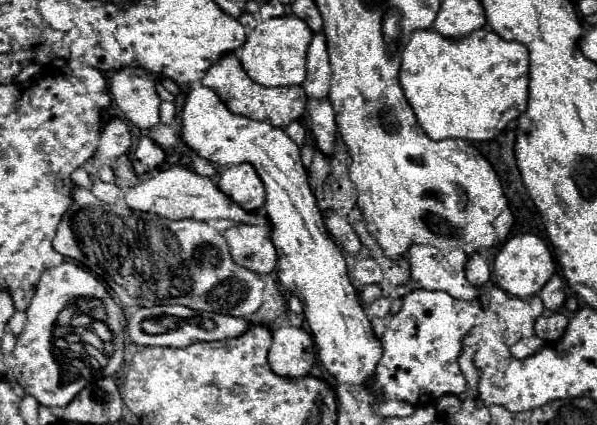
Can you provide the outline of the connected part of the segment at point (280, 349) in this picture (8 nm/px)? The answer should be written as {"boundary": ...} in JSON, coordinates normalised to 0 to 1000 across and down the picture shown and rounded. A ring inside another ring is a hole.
{"boundary":[[[474,767],[461,776],[451,819],[451,861],[467,885],[501,889],[518,880],[528,847],[524,795],[508,772]]]}

